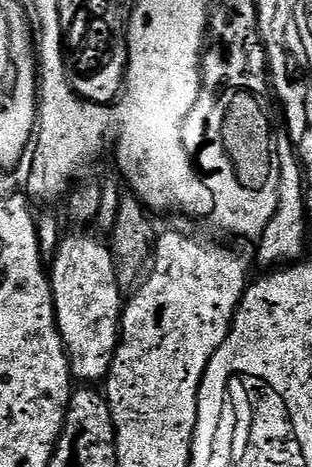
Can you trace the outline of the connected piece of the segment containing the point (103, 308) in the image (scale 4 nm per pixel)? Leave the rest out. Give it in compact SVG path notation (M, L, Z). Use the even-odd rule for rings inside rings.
M86 231L63 236L48 269L54 292L56 323L70 360L70 372L78 383L105 382L110 374L112 359L118 350L124 308L124 290L118 283L118 268L105 240L97 241Z

